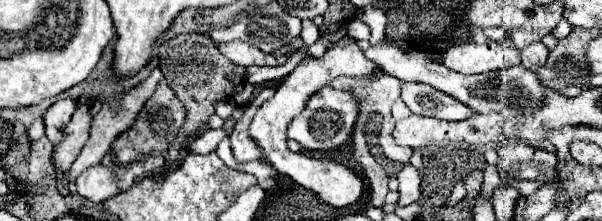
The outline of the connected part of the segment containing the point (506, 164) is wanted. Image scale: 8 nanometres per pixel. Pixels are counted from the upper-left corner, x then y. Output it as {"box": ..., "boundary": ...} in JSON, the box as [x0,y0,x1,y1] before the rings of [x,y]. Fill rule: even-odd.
{"box":[498,144,556,194],"boundary":[[[506,144],[498,148],[498,170],[500,170],[500,178],[504,186],[512,186],[516,188],[520,194],[534,194],[542,182],[552,180],[554,178],[554,168],[556,168],[556,154],[540,150],[540,148],[532,148],[526,144]]]}

